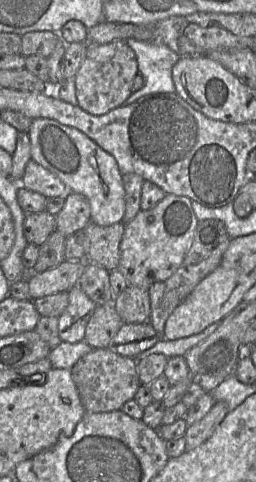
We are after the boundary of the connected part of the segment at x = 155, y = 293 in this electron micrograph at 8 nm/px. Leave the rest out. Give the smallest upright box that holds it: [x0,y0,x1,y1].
[149,240,230,337]

